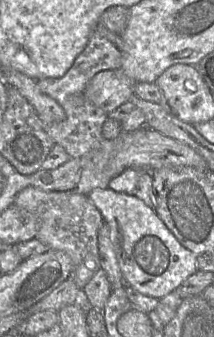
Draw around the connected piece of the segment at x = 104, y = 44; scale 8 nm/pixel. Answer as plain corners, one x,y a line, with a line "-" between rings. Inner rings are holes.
94,30
84,50
76,57
69,70
59,78
40,78
36,84
41,92
56,100
64,109
66,117
59,123
44,124
46,132
55,144
62,146
70,158
77,158
95,148
102,142
102,126
109,115
95,106
84,95
88,82
104,70
119,69
122,64
122,52
118,46

